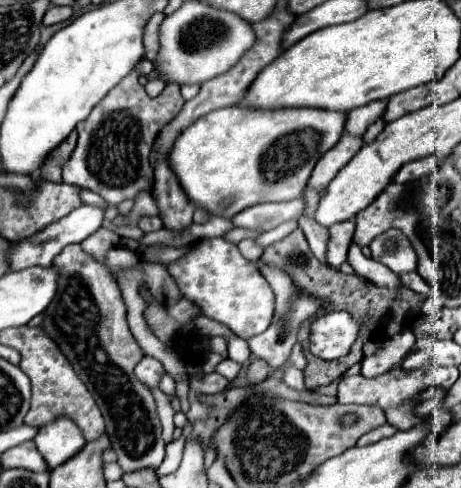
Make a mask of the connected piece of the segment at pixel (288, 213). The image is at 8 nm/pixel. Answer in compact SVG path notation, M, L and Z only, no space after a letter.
M296 198L292 202L268 202L260 206L250 206L250 210L242 210L232 218L232 224L236 228L248 228L256 232L268 232L282 222L298 220L306 214L306 200Z

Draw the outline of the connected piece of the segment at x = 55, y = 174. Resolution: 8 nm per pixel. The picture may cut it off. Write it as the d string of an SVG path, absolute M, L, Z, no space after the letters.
M72 132L72 134L48 156L48 160L44 162L44 166L40 168L42 178L52 180L52 182L62 182L62 166L64 166L64 162L66 162L66 160L70 158L70 154L72 154L72 150L74 150L74 146L76 146L76 138L78 138L78 134Z

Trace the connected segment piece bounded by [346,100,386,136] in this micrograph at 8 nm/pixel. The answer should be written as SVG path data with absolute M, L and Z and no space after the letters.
M380 100L380 102L370 102L366 106L360 106L360 108L354 108L348 112L346 116L346 132L348 134L354 134L354 136L360 136L366 132L366 128L384 114L386 110L386 100Z

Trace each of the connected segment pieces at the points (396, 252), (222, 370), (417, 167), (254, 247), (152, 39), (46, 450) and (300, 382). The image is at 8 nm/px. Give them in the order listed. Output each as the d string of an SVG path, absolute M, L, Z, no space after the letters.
M386 230L370 244L370 250L374 260L382 262L396 274L416 270L416 254L400 230Z
M224 358L224 360L216 366L216 372L222 374L224 378L228 378L228 380L234 380L234 378L238 376L240 368L242 368L242 364L238 364L238 362L230 360L230 358Z
M426 156L426 158L420 158L420 160L408 162L398 170L398 174L394 176L394 182L406 184L406 182L426 178L428 174L434 174L440 168L440 164L442 164L442 160L438 160L436 156Z
M250 238L238 242L238 250L240 250L240 254L242 254L246 260L252 260L252 262L256 262L256 260L260 258L260 254L264 252L264 250L262 250L254 240L250 240Z
M156 12L146 22L146 28L144 28L144 48L146 48L146 58L148 60L156 58L156 52L158 52L158 26L160 26L162 20L164 20L164 14Z
M58 418L56 422L42 426L34 442L50 470L68 462L86 446L80 428L68 418Z
M298 368L286 370L286 372L284 372L284 382L286 382L290 388L294 388L294 390L306 390L306 386L304 386L304 374L302 374L302 370L298 370Z

